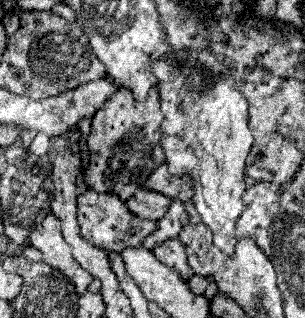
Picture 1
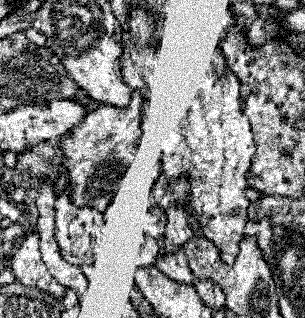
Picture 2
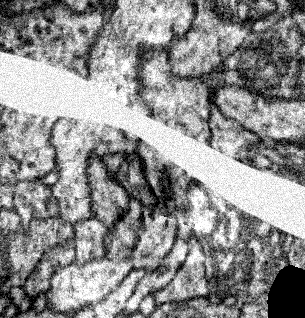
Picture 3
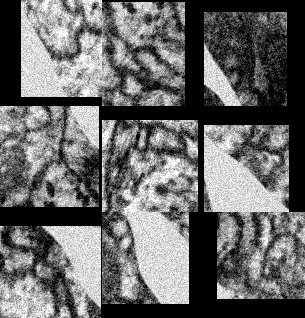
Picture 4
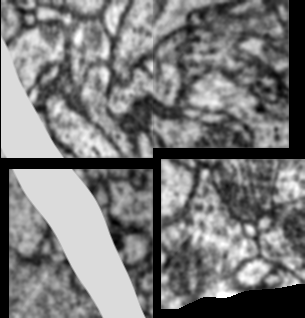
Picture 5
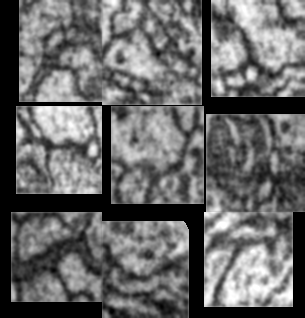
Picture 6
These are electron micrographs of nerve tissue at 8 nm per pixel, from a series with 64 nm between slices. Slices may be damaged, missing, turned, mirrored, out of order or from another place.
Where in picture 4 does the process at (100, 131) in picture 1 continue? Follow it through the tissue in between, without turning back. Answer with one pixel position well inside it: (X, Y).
(213, 133)

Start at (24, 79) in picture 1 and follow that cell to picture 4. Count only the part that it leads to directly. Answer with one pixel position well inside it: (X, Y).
(112, 277)

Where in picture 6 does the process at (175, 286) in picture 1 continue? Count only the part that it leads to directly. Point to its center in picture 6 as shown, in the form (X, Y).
(145, 132)

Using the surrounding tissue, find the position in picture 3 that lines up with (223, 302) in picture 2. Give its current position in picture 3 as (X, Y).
(31, 280)

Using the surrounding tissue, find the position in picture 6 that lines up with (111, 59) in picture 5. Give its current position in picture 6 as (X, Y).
(23, 219)

